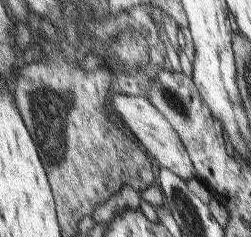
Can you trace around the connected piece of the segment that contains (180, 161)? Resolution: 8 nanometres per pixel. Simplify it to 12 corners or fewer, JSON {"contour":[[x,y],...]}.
{"contour":[[143,97],[109,103],[141,146],[184,181],[195,177],[166,117]]}

